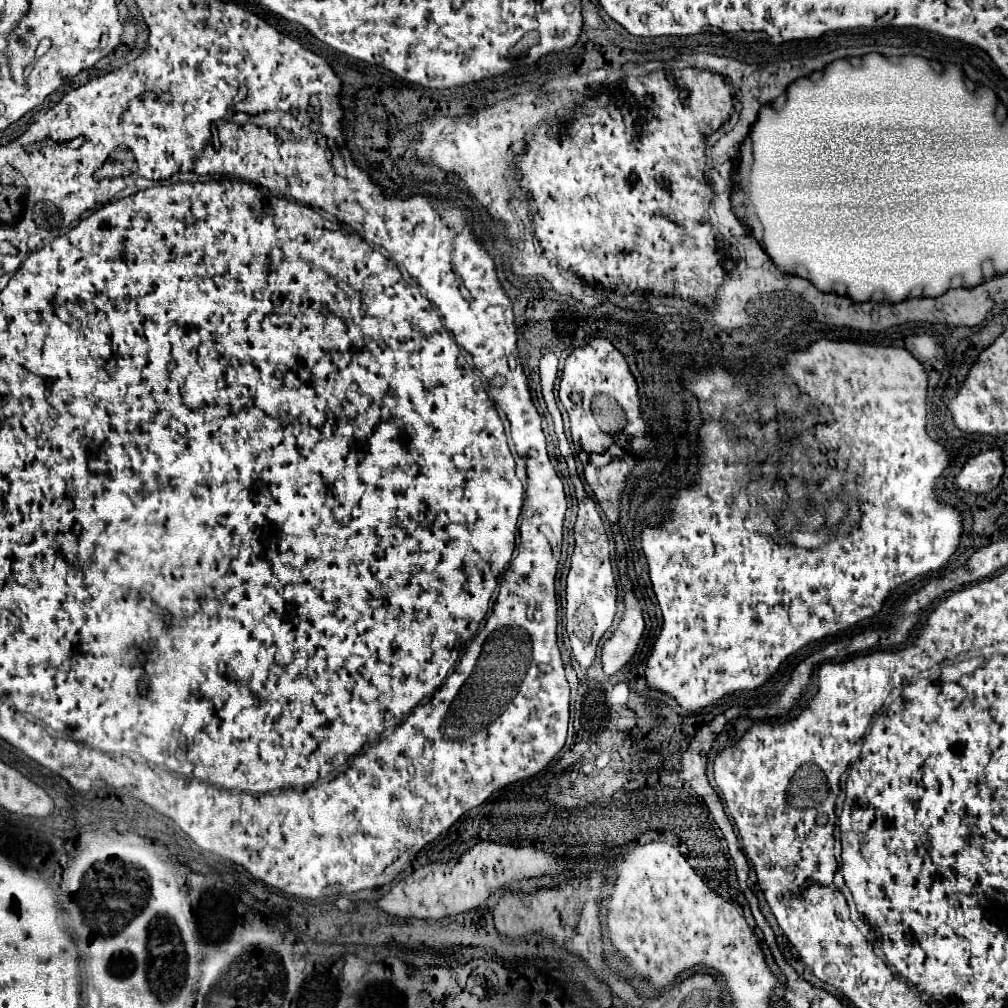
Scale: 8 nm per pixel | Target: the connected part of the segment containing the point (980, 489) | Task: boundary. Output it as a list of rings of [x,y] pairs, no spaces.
[[[991,449],[991,451],[983,451],[975,457],[971,457],[963,469],[959,471],[959,475],[955,477],[955,487],[963,489],[967,493],[975,493],[975,495],[983,495],[989,493],[997,487],[997,483],[1001,481],[1003,475],[1003,461],[1001,461],[1001,451],[999,449]]]

